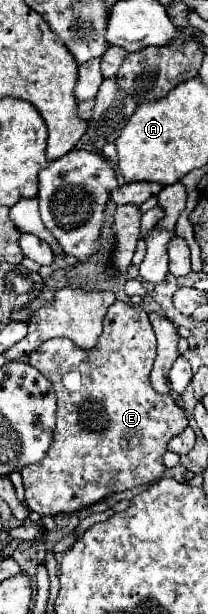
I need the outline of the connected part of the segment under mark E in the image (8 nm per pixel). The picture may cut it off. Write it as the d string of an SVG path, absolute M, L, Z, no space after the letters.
M115 301L109 307L103 333L93 349L79 349L69 339L49 339L31 351L27 363L51 381L57 395L57 421L51 447L39 463L21 469L31 511L37 511L39 515L77 513L113 493L149 485L163 475L165 465L161 455L167 451L169 439L187 427L187 415L175 405L171 395L161 395L151 387L149 373L155 355L155 333L147 313L141 307L123 301Z

